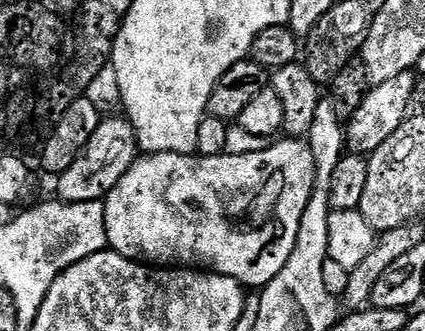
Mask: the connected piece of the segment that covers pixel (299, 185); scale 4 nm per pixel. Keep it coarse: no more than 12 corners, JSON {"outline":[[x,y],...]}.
{"outline":[[302,140],[150,152],[109,249],[267,286],[316,181]]}

